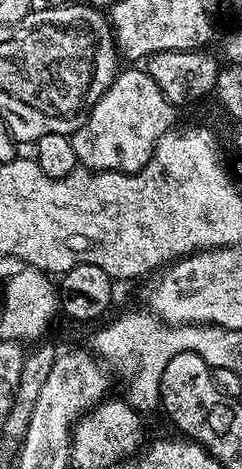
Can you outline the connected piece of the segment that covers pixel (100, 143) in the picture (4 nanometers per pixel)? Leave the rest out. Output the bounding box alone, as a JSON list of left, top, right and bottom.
[71,69,174,174]

